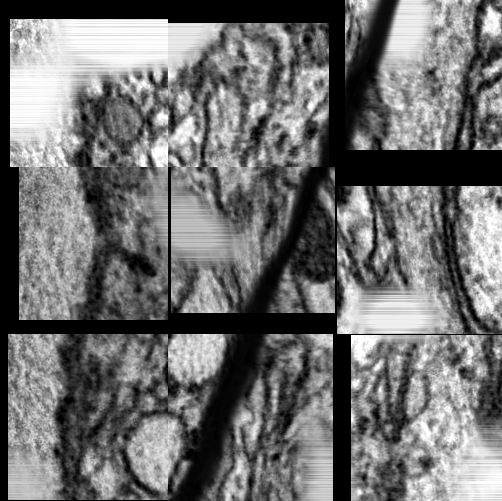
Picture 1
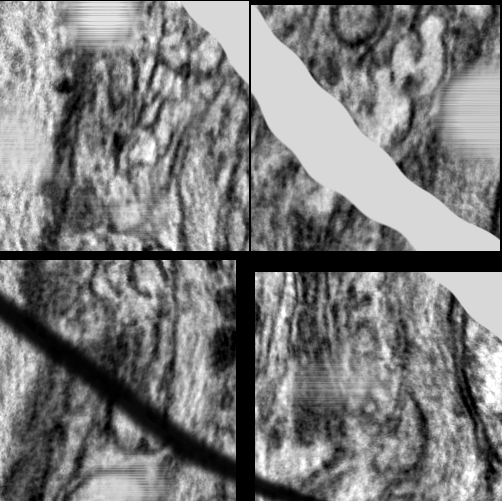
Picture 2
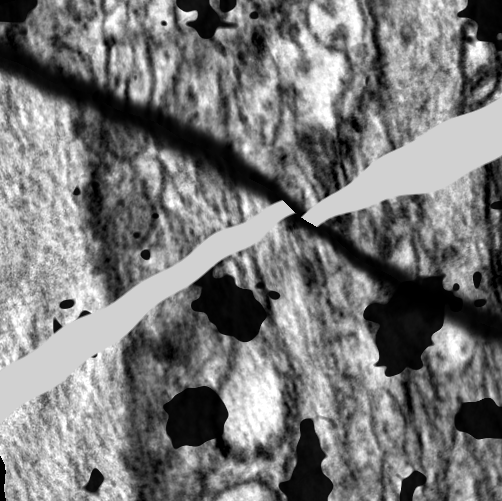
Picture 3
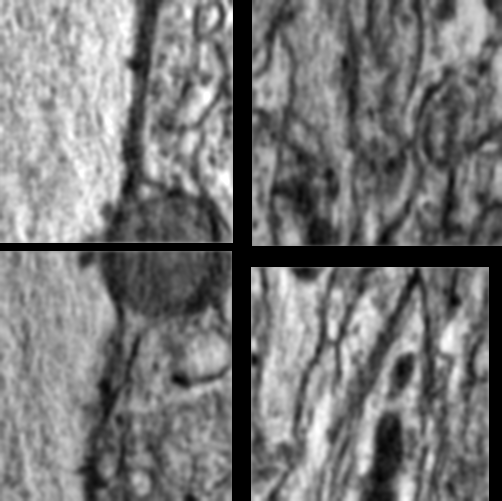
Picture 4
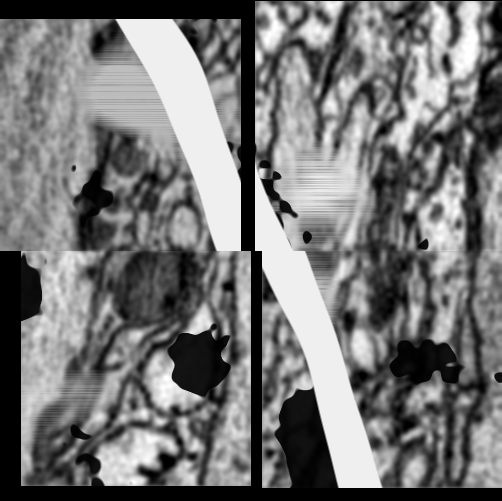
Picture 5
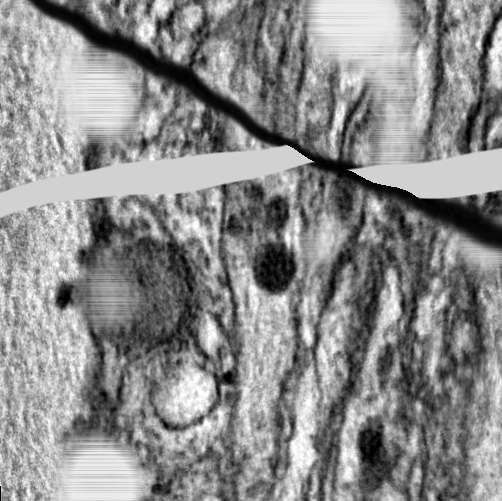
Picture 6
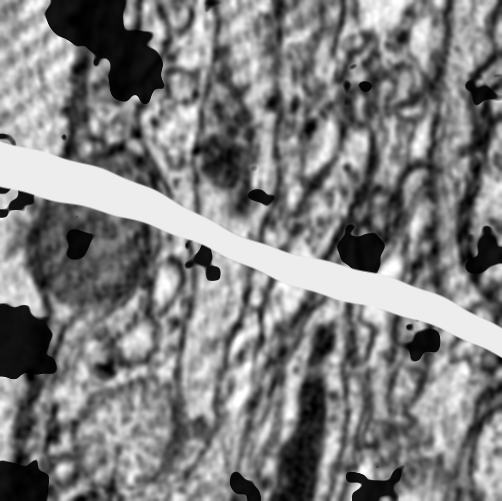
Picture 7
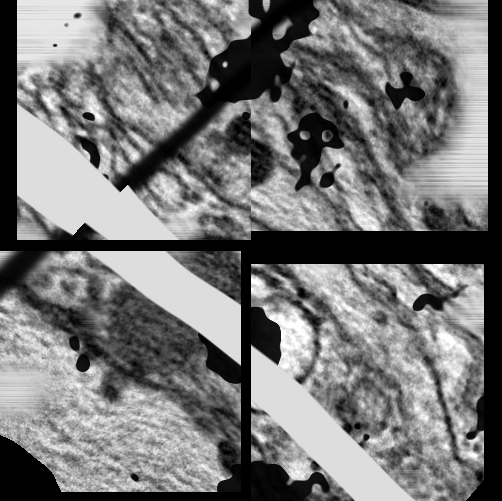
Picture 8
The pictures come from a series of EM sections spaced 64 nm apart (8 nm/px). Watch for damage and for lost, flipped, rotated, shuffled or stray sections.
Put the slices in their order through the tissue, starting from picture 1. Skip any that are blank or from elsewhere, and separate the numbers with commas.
1, 3, 2, 5, 8, 6, 4, 7

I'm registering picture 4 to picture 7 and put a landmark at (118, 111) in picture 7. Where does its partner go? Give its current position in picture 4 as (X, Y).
(177, 152)

